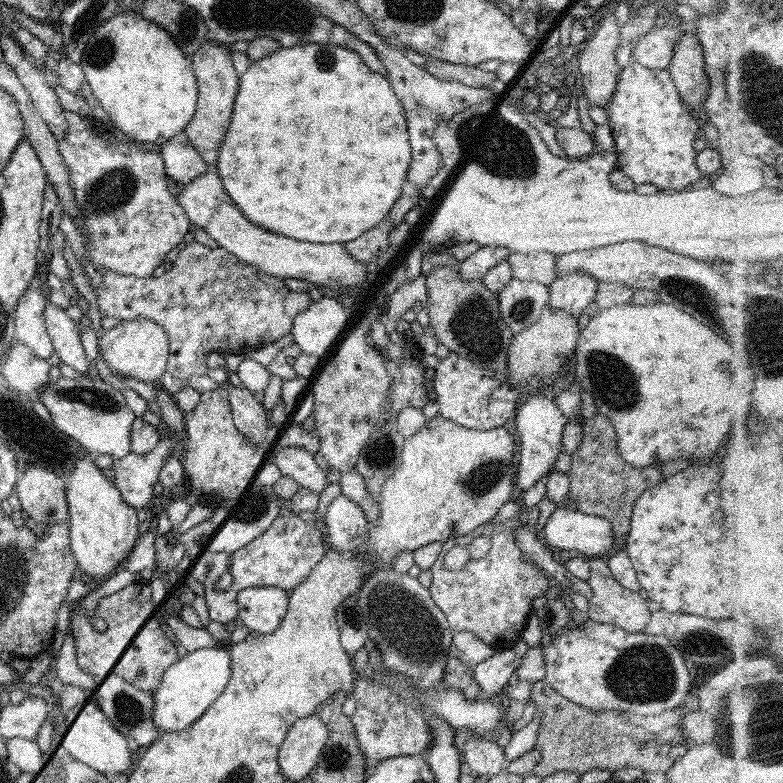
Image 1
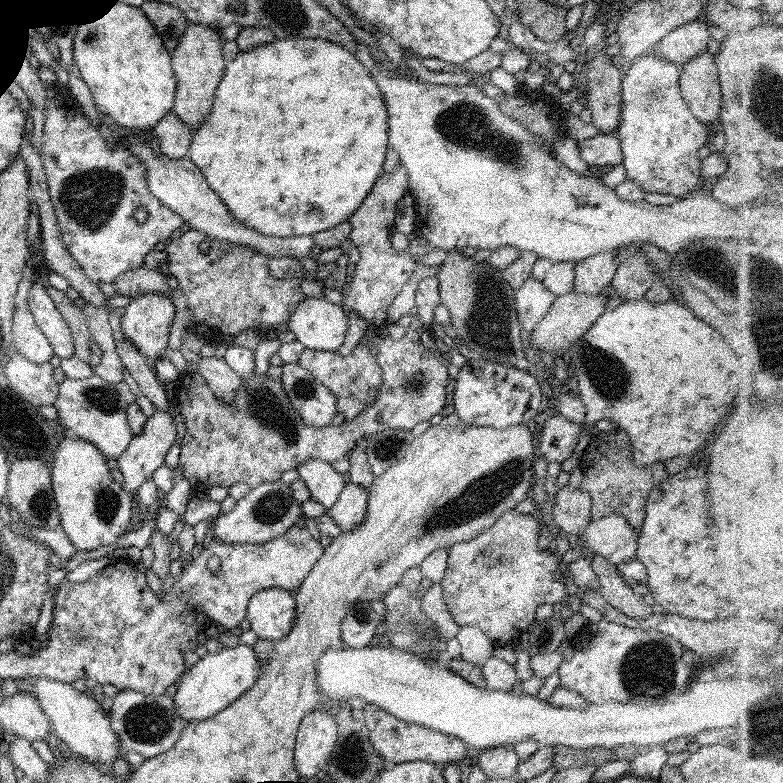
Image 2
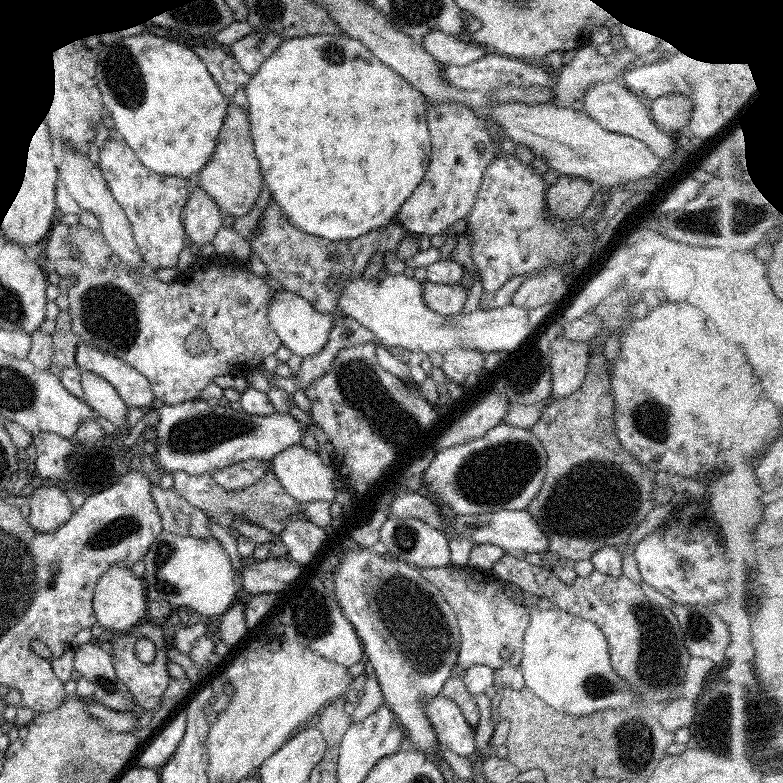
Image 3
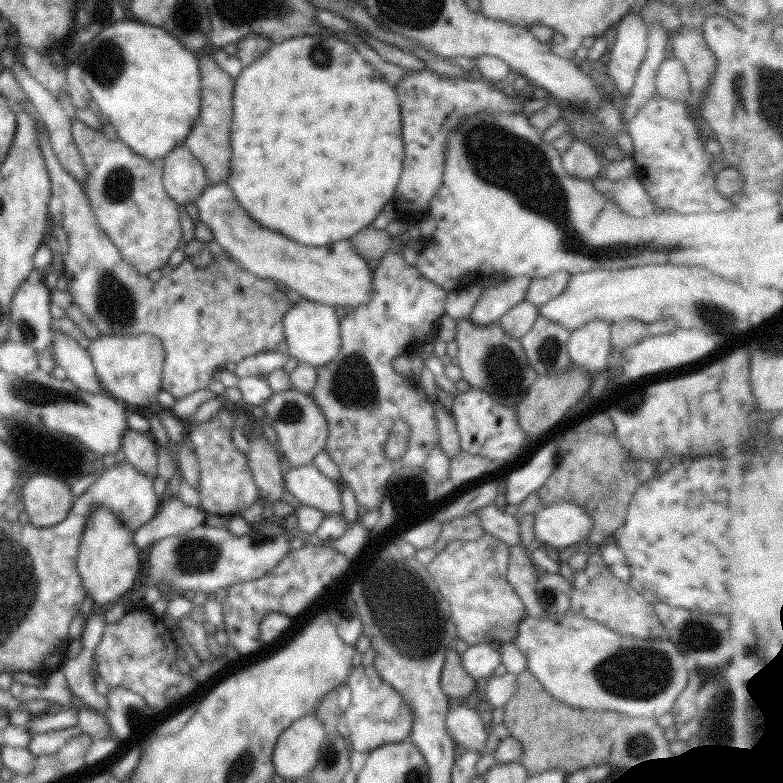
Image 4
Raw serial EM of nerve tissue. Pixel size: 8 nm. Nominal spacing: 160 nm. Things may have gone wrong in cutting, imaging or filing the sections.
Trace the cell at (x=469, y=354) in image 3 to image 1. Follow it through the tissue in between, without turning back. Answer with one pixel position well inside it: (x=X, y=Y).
(x=476, y=267)

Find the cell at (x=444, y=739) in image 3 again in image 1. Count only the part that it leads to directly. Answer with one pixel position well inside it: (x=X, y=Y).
(x=487, y=758)

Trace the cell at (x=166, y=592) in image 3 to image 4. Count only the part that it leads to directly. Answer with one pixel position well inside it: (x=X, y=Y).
(x=211, y=559)

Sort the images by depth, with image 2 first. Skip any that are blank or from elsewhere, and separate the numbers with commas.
2, 1, 4, 3

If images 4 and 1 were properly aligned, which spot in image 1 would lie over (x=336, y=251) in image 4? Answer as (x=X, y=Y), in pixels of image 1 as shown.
(x=346, y=253)

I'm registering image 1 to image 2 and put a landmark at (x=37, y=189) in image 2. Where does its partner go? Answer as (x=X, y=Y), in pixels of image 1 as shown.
(x=43, y=193)

